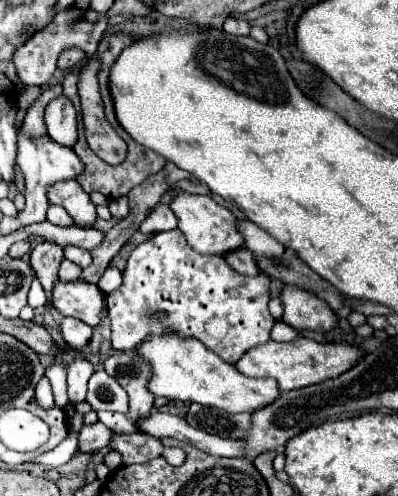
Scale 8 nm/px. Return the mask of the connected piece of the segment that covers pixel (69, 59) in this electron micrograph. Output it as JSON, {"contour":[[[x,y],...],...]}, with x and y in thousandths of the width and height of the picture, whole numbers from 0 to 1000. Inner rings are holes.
{"contour":[[[198,97],[158,101],[153,113],[148,113],[148,137],[153,137],[153,141],[178,141],[178,137],[188,137],[193,129],[204,129],[209,117],[214,117],[214,105],[198,101]]]}

